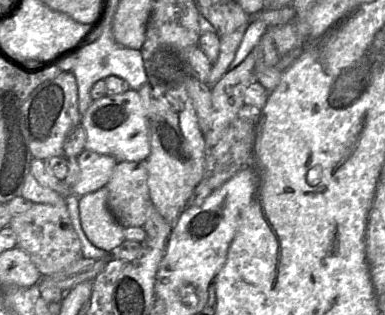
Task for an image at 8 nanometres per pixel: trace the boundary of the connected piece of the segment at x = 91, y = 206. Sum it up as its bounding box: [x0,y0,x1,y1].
[79,186,124,252]

